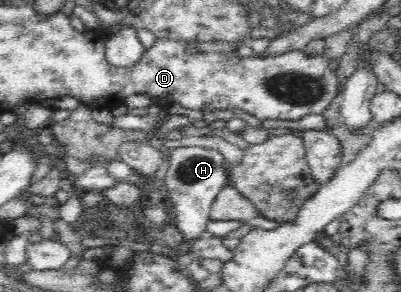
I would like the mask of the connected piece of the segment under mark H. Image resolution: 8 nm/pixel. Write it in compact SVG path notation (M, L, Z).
M199 146L179 147L171 150L171 160L165 175L170 207L174 212L174 223L182 234L182 247L178 251L168 252L174 262L176 272L186 273L192 263L191 245L195 240L205 237L212 205L222 187L230 186L227 177L228 163L225 157L214 148Z

